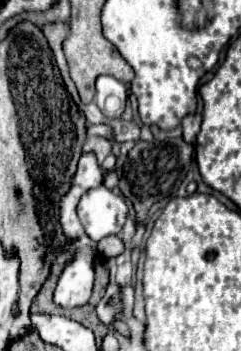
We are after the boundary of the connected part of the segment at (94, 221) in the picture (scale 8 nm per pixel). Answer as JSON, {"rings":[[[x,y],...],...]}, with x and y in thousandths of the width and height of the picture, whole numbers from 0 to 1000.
{"rings":[[[411,527],[336,561],[320,607],[361,675],[419,687],[427,675],[502,664],[527,618],[527,584],[510,561],[477,556],[436,527]]]}

